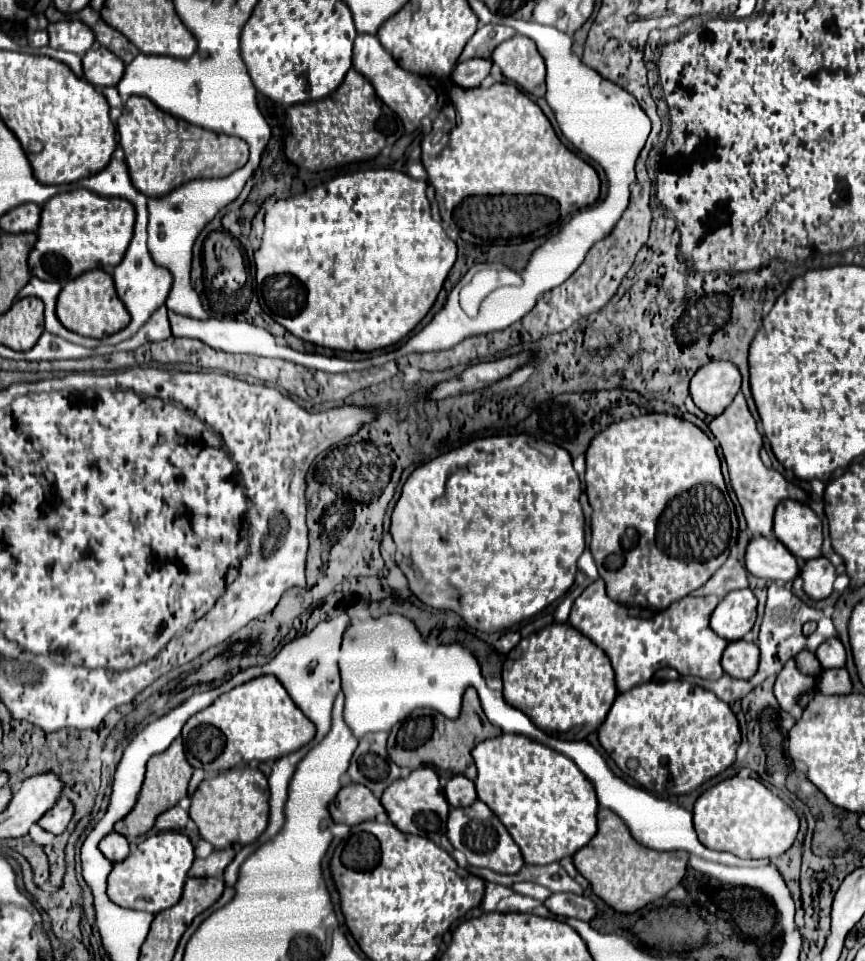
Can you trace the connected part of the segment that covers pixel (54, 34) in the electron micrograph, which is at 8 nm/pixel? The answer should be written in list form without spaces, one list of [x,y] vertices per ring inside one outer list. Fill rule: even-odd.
[[[77,19],[51,23],[47,27],[47,33],[49,33],[49,47],[71,51],[77,55],[83,55],[95,43],[93,31]]]

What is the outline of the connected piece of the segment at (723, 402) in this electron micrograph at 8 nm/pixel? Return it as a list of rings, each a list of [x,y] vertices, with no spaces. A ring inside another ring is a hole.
[[[711,361],[701,367],[689,385],[693,403],[707,415],[721,415],[741,387],[741,373],[729,361]]]

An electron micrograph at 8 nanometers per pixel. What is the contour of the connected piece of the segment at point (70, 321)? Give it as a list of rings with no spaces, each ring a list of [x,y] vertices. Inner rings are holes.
[[[93,269],[89,273],[83,273],[81,277],[77,277],[77,281],[69,281],[57,297],[55,313],[57,313],[57,319],[69,331],[75,331],[83,337],[95,337],[95,339],[109,337],[109,335],[121,331],[123,327],[127,327],[131,321],[129,311],[125,309],[125,305],[121,303],[121,299],[115,293],[111,275],[101,269]]]

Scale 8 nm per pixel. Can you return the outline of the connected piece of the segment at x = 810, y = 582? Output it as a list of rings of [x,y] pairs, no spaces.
[[[817,557],[801,565],[799,577],[803,579],[803,591],[811,599],[825,599],[833,591],[833,581],[837,573],[835,573],[835,567],[829,563],[829,559]]]

